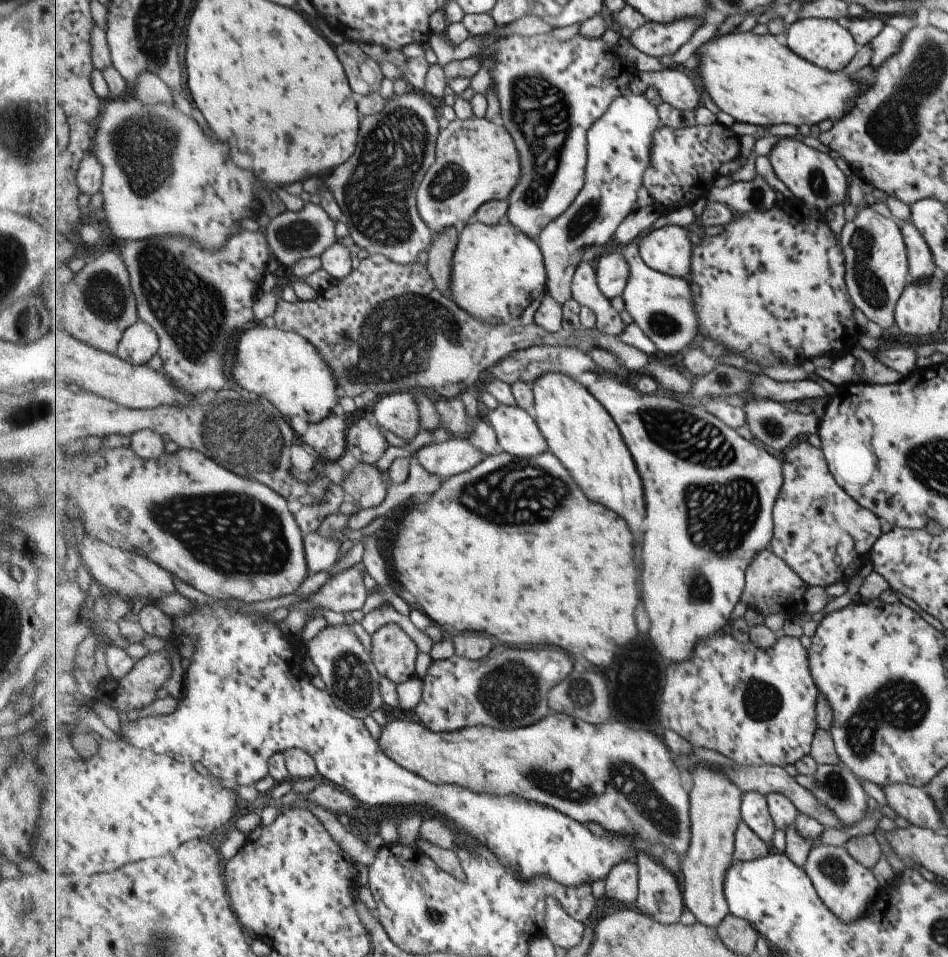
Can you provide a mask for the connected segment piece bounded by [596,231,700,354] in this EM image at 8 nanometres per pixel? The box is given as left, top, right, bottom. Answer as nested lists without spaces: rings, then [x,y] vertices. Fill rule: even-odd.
[[[642,233],[631,244],[620,246],[615,241],[597,246],[598,255],[609,255],[614,250],[627,256],[630,268],[630,279],[622,294],[625,309],[631,314],[633,322],[655,344],[656,348],[665,354],[677,354],[685,350],[696,336],[699,335],[700,320],[696,310],[696,298],[689,280],[673,275],[663,274],[647,263],[640,256],[639,241],[648,233]]]

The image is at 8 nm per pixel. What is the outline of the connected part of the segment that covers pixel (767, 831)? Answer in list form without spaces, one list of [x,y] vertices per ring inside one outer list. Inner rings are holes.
[[[751,791],[743,794],[742,818],[763,841],[771,844],[778,826],[770,813],[768,798],[762,792]]]

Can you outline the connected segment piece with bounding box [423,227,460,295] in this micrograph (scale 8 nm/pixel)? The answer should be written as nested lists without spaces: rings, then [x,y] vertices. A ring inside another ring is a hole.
[[[447,228],[444,233],[434,235],[433,242],[423,257],[435,287],[443,294],[451,295],[453,259],[459,241],[460,234],[457,230]]]

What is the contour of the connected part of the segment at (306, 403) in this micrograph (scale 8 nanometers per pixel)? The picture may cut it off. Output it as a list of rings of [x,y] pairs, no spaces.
[[[262,323],[241,334],[233,374],[233,382],[273,403],[285,420],[302,416],[310,424],[321,422],[333,413],[342,395],[332,368],[309,339],[277,326],[267,328]]]

